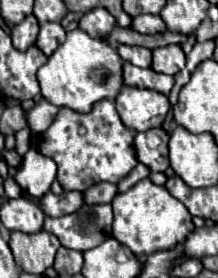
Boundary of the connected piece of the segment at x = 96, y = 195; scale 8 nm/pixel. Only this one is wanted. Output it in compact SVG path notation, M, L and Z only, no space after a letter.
M98 183L90 189L84 191L84 199L88 205L102 205L102 203L112 203L114 195L118 193L118 187L112 183Z

